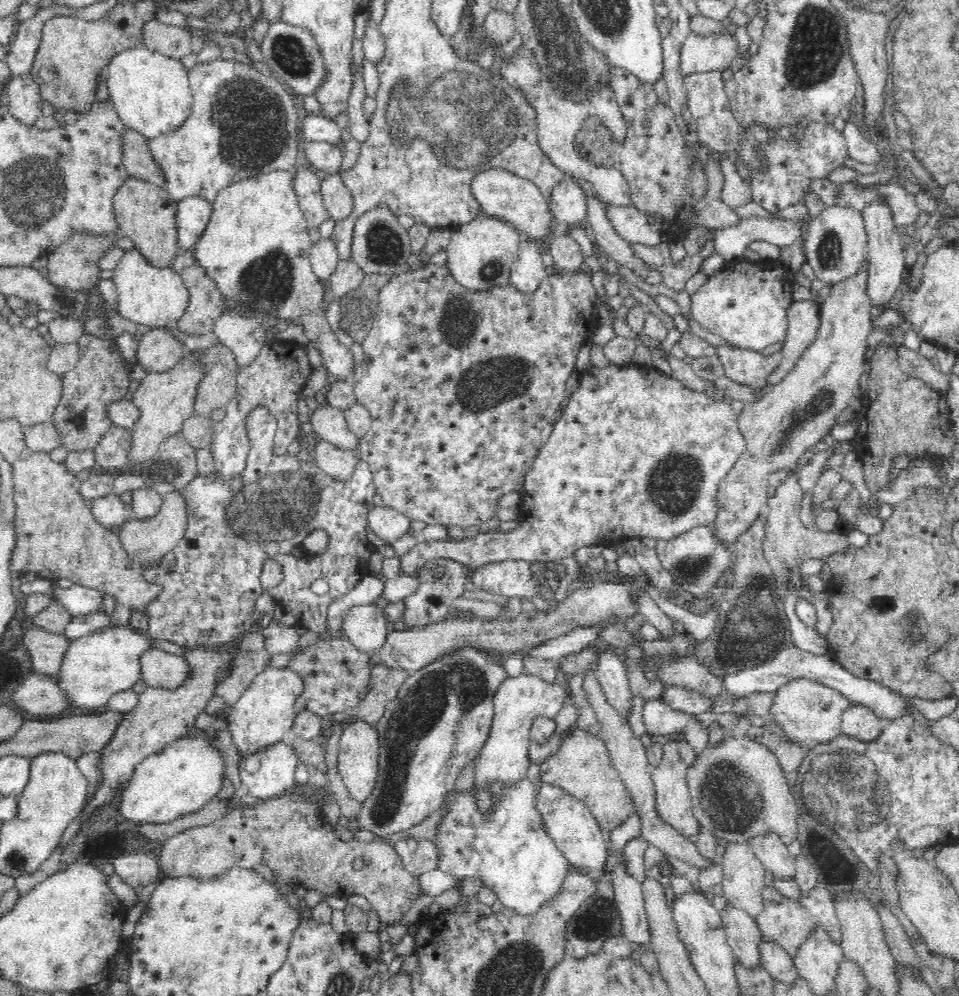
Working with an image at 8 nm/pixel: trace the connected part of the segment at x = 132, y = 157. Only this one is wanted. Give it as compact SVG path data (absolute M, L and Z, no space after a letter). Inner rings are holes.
M125 127L123 149L125 166L130 176L165 187L166 175L152 154L150 139L140 132Z

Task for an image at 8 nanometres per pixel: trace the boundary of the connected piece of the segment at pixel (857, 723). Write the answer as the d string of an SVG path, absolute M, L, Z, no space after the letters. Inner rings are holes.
M852 703L841 717L841 734L860 742L874 742L884 734L886 724L870 707Z

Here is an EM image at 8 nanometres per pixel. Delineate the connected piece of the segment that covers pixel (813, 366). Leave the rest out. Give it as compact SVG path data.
M866 266L854 277L832 286L829 297L820 301L819 328L814 340L800 354L794 366L768 388L768 392L751 404L746 404L737 416L736 427L744 438L744 450L732 469L718 483L716 499L718 516L715 522L716 532L725 542L734 542L737 536L746 532L754 521L762 516L766 509L768 478L773 471L792 467L798 459L820 441L836 418L848 408L858 393L858 374L862 370L862 358L867 348L867 336L873 329L868 306L871 304L867 295Z

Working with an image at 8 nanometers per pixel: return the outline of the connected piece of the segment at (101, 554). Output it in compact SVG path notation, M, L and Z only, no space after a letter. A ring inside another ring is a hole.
M26 447L13 463L13 495L16 496L16 536L10 570L12 574L36 572L38 577L52 582L68 578L74 585L97 588L110 595L116 603L126 607L144 609L161 592L163 586L149 583L140 570L132 565L127 550L116 531L100 524L93 513L93 499L86 499L80 492L82 482L72 474L66 464L58 464L50 458L49 452L42 452Z

